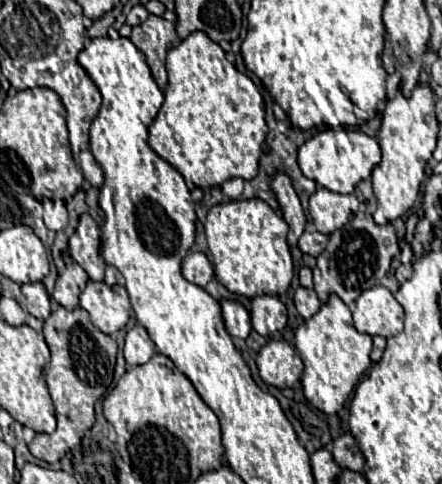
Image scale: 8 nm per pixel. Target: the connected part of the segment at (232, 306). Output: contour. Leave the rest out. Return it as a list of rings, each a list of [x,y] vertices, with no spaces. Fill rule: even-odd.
[[[220,299],[220,307],[222,307],[222,319],[224,319],[224,325],[226,325],[226,331],[232,337],[246,339],[252,331],[250,313],[246,311],[246,307],[242,303],[230,301],[230,299]]]

